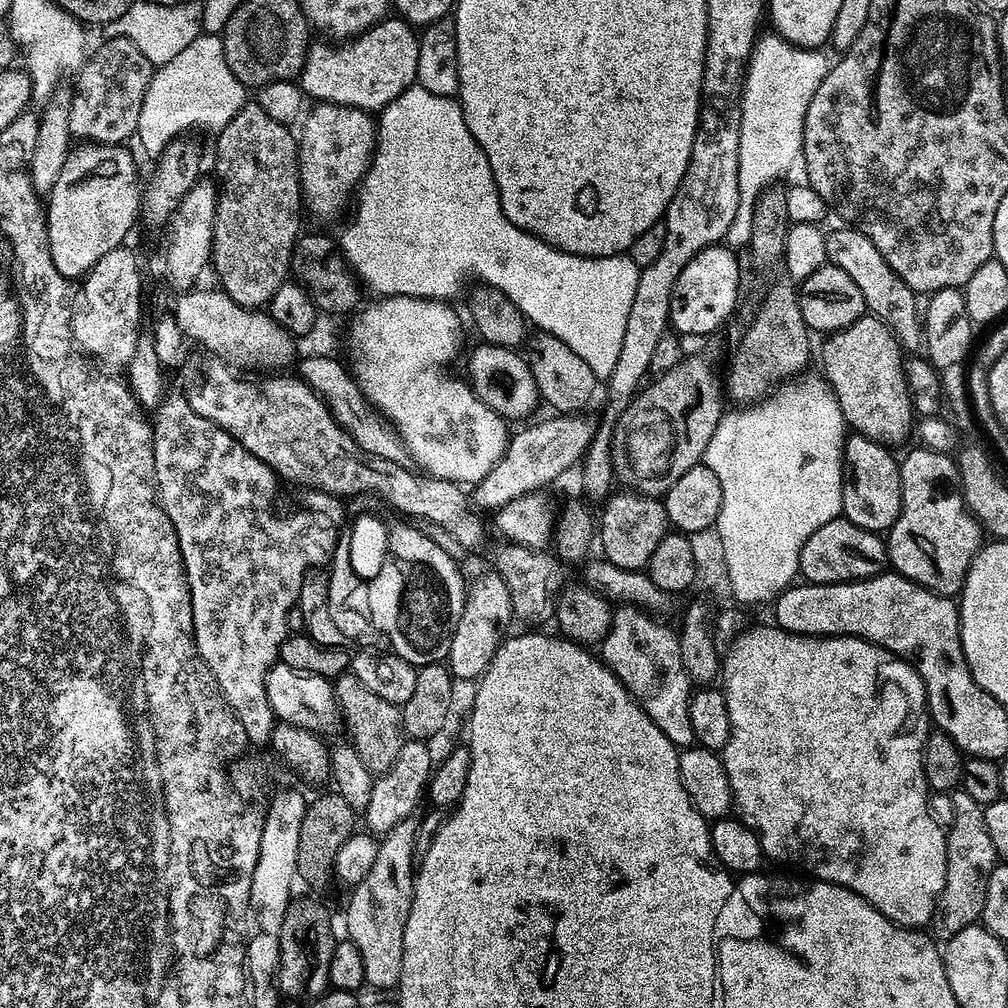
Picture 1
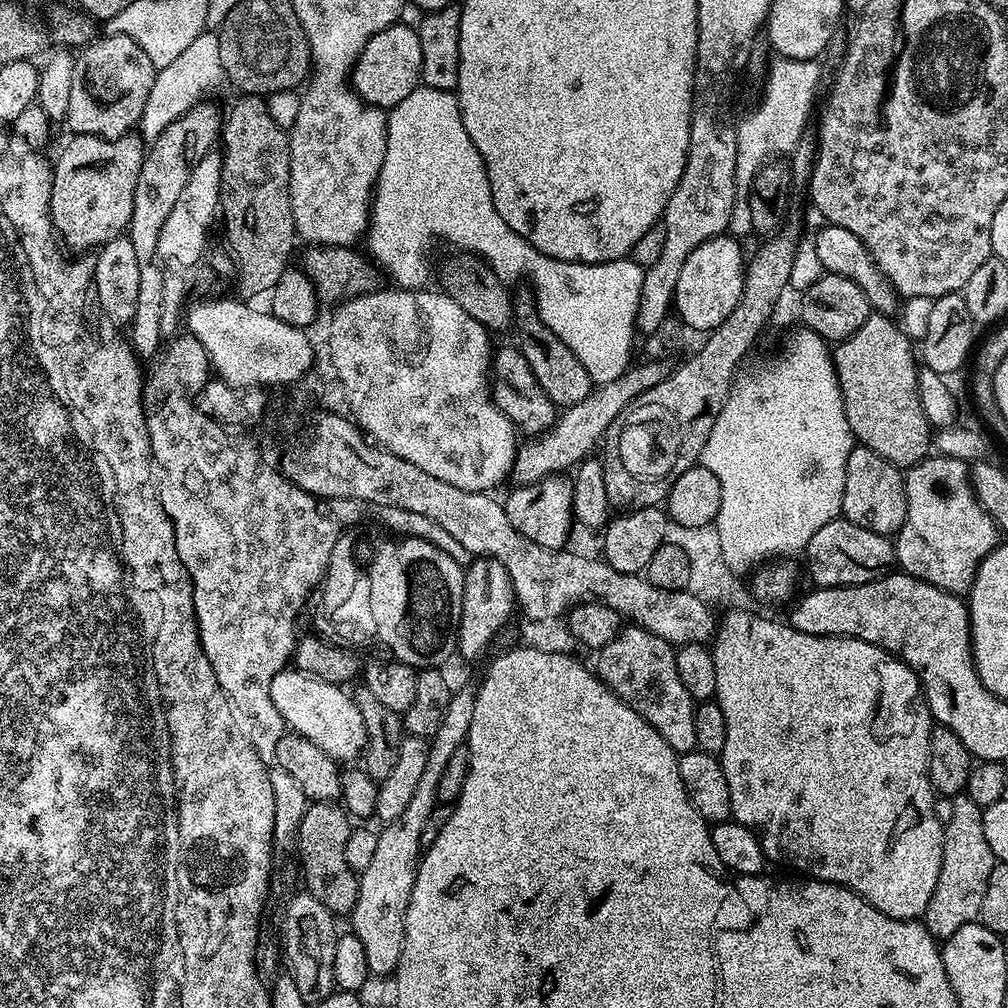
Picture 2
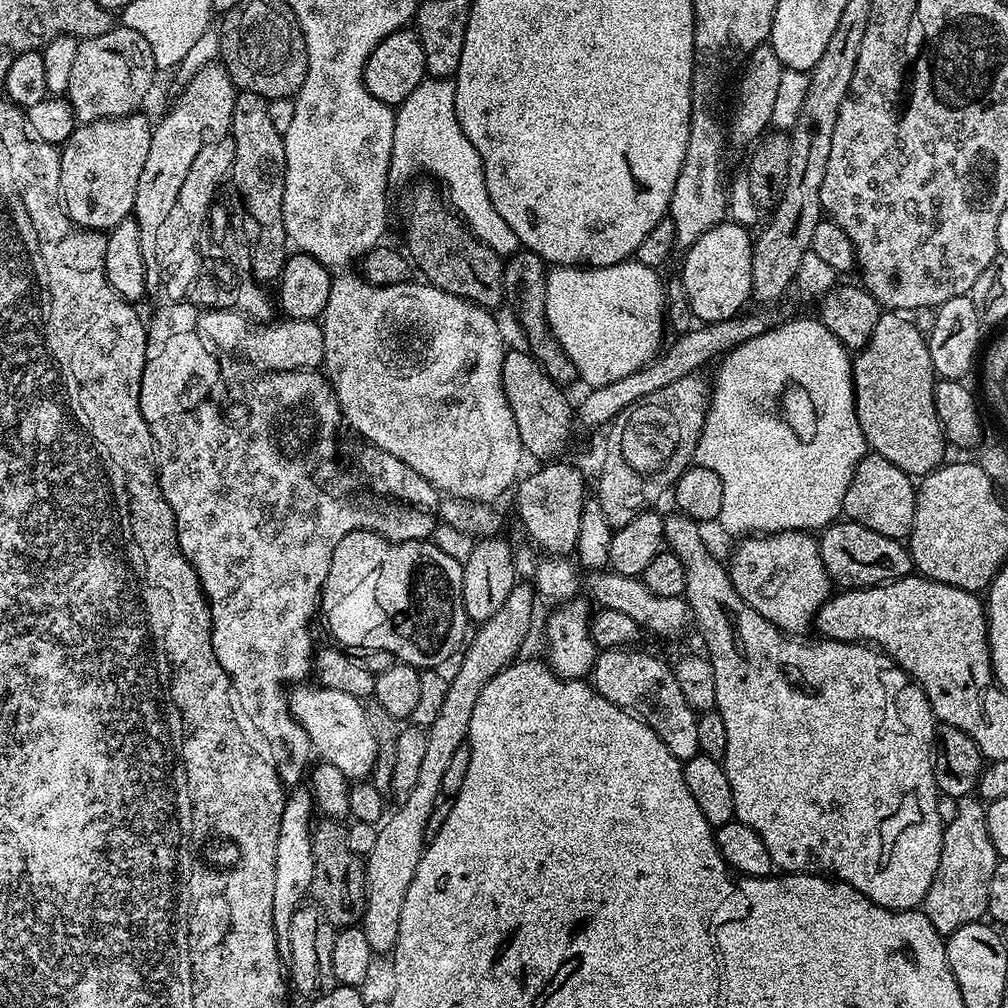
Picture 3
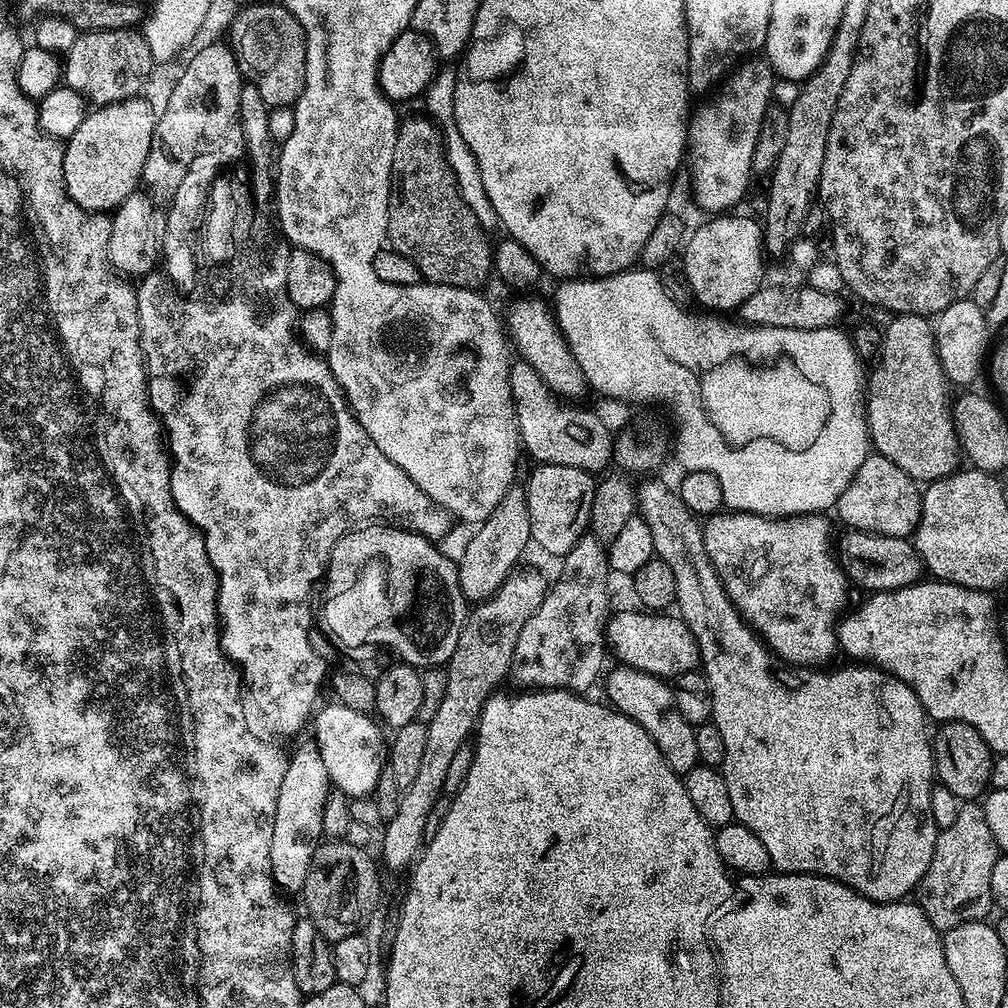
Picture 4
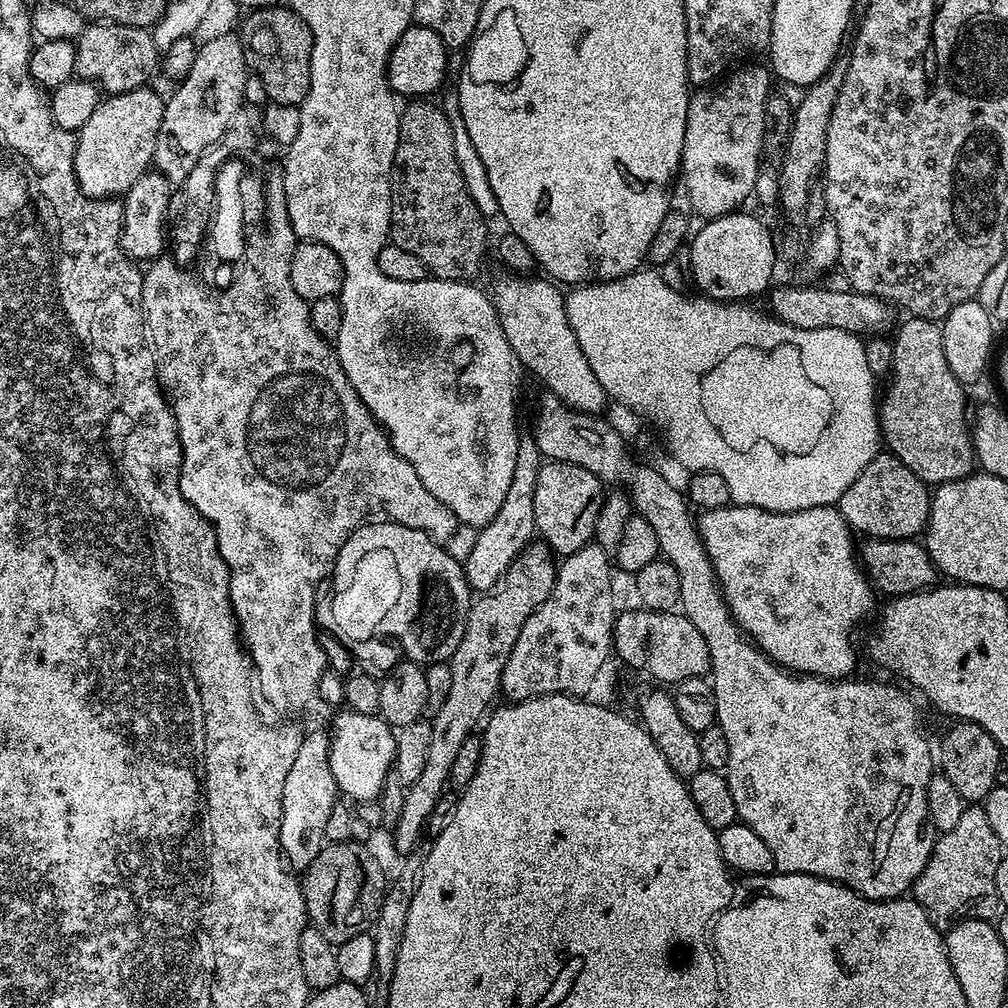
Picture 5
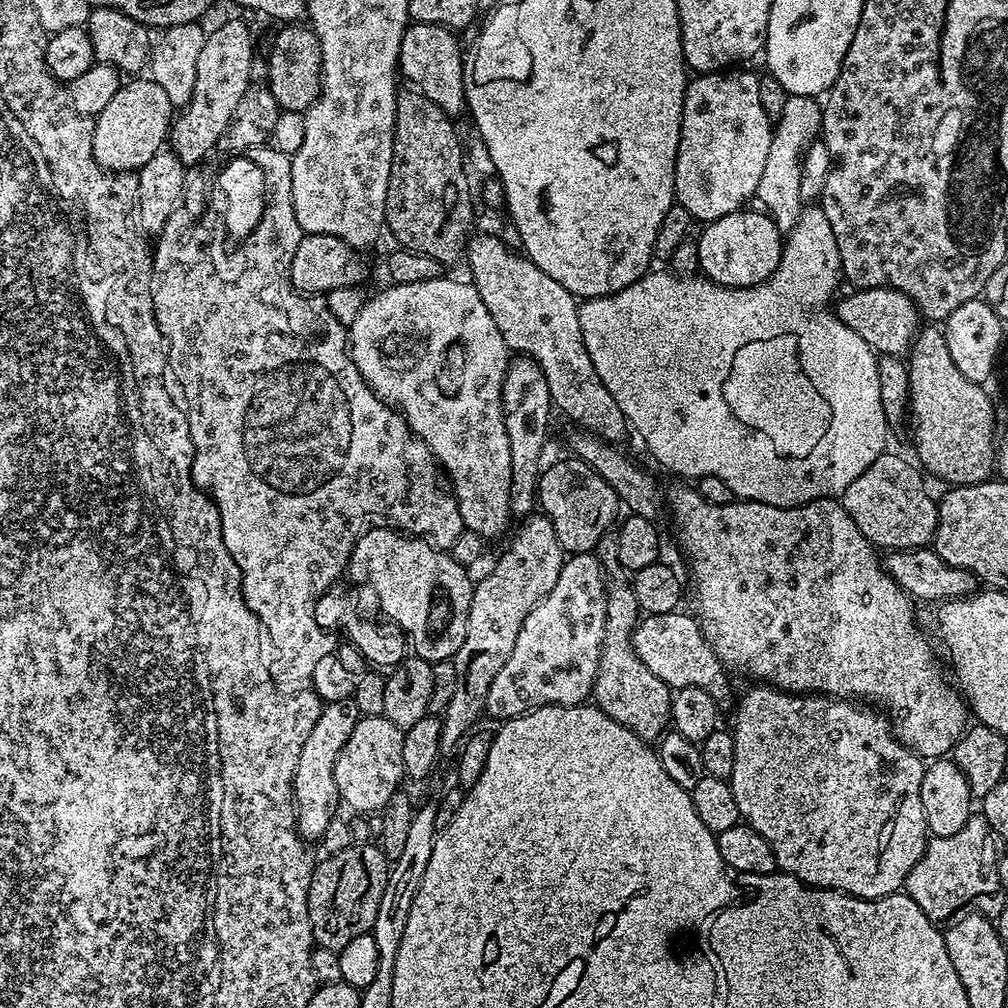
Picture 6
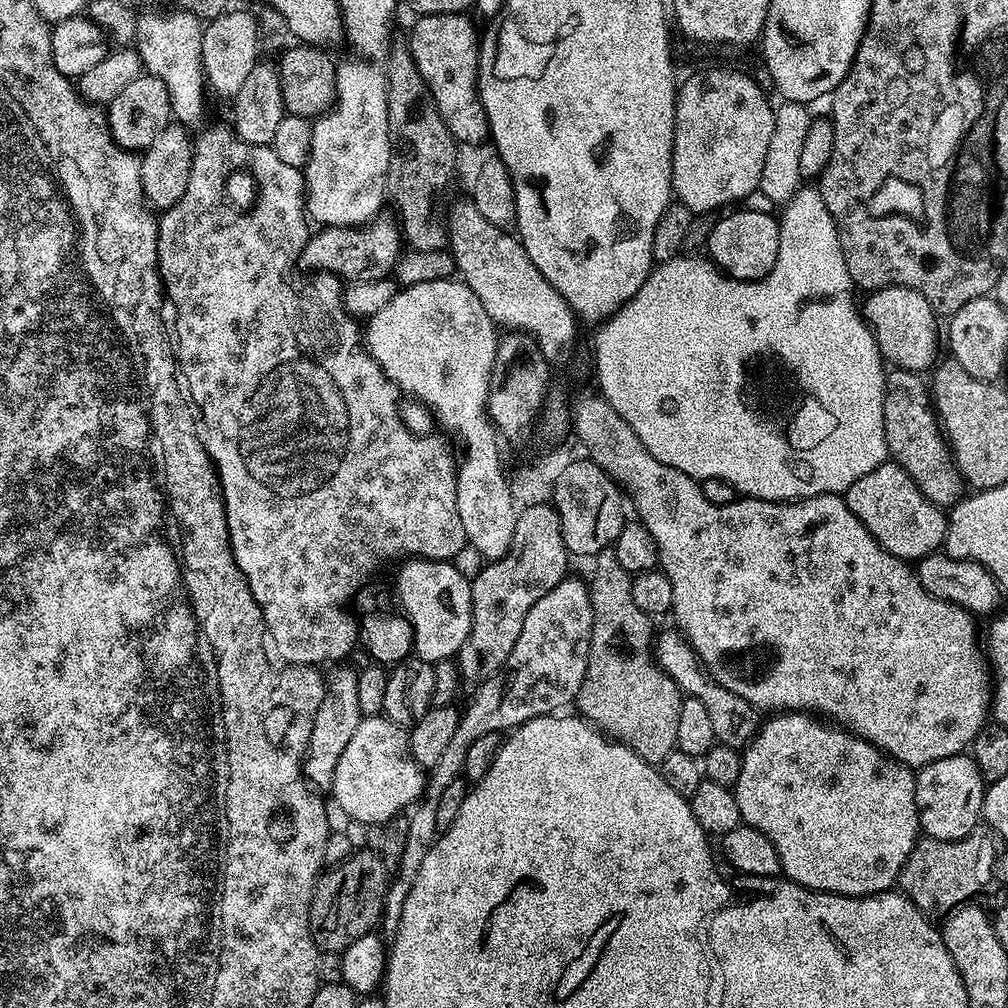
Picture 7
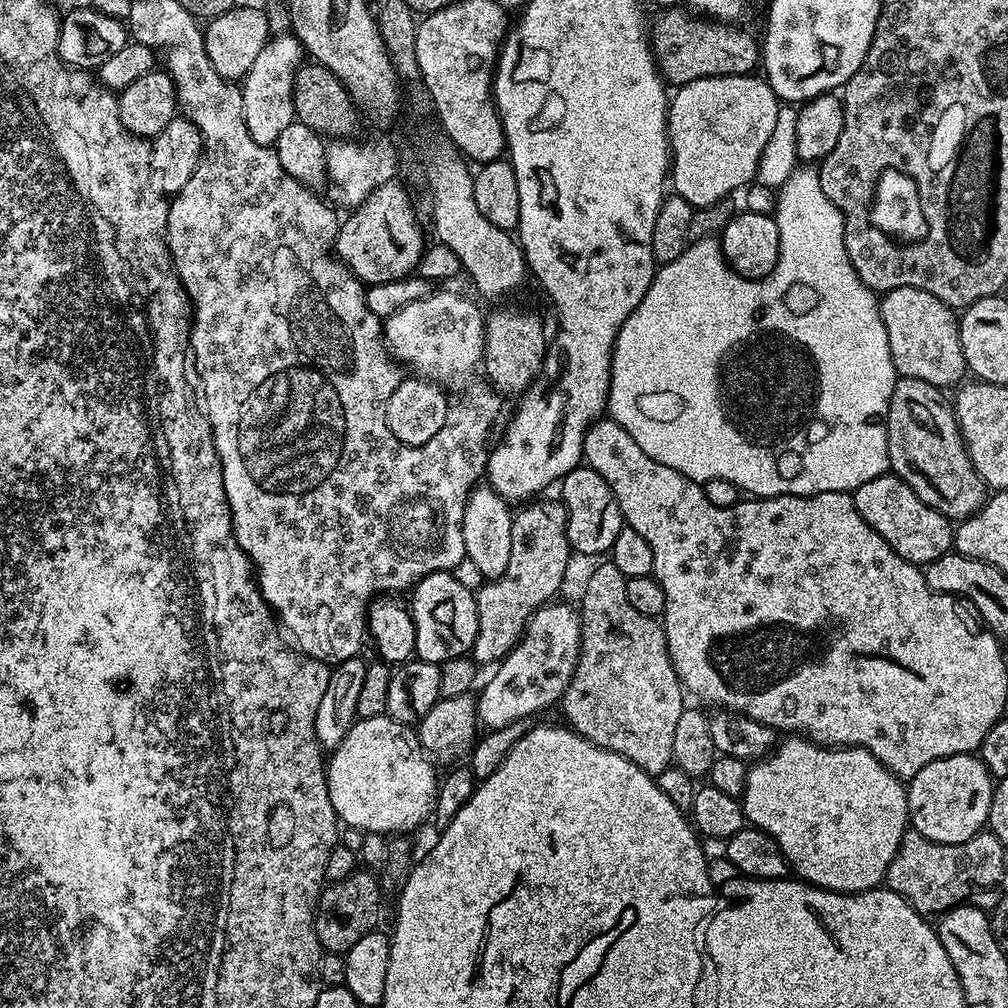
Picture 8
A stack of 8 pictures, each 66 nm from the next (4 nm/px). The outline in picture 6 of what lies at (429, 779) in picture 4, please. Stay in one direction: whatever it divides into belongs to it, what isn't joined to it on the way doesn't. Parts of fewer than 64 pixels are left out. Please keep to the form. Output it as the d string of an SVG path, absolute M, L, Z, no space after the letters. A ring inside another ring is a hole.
M532 514L521 524L524 525L517 530L508 549L497 558L492 573L475 581L466 638L454 657L458 682L450 706L446 706L440 721L441 753L455 753L461 741L477 727L476 719L485 715L484 703L486 694L490 694L490 682L494 682L494 674L498 674L506 658L510 658L518 630L522 630L522 622L526 622L526 614L554 590L554 582L558 582L558 574L562 574L566 553L548 517Z

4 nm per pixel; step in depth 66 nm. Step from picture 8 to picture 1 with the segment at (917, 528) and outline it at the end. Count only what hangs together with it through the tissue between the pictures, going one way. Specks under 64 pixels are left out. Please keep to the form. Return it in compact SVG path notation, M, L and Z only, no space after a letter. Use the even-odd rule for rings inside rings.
M859 434L849 435L844 442L843 519L877 534L887 533L900 513L900 466L897 457L888 452L877 440Z

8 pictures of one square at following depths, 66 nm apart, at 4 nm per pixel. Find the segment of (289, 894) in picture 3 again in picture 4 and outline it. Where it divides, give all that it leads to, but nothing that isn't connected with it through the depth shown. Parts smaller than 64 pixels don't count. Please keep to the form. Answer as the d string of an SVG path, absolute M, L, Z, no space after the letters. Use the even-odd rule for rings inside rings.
M315 743L304 744L284 765L282 786L278 789L278 810L274 810L274 838L270 838L270 870L272 883L281 893L303 893L304 883L310 874L310 866L317 848L322 843L322 810L326 810L326 798L330 781L326 774L326 762L322 762Z

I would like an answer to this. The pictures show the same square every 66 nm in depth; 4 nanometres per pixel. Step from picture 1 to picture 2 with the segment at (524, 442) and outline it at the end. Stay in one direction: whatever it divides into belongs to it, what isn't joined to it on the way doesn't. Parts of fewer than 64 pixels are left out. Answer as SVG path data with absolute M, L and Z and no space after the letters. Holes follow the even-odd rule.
M648 360L645 364L635 364L625 368L621 376L614 378L614 382L595 385L586 398L565 407L557 415L556 421L539 436L525 439L525 444L523 441L516 450L516 460L510 473L511 483L516 486L529 484L547 476L567 473L567 468L575 469L597 451L598 445L609 435L614 418L626 410L628 403L646 394L646 390L658 386L658 382L666 382L674 367L673 361L668 360Z

